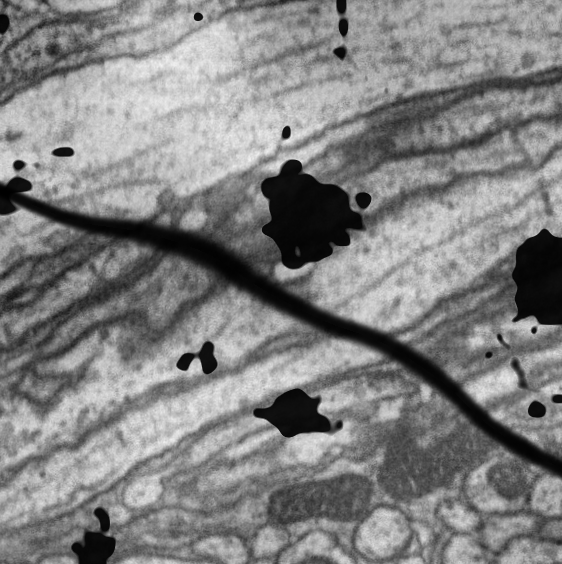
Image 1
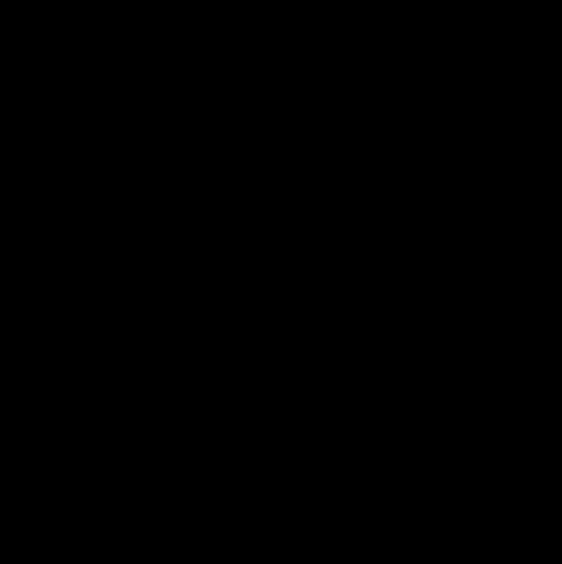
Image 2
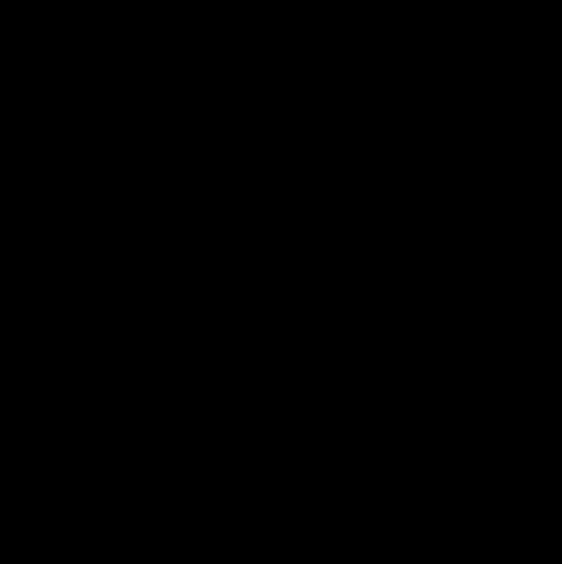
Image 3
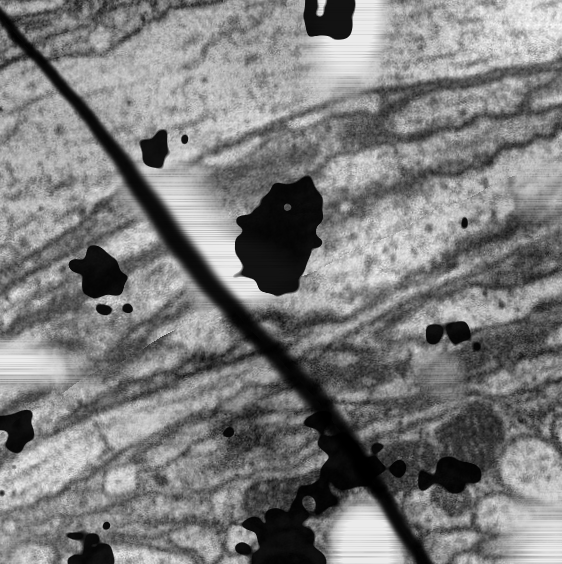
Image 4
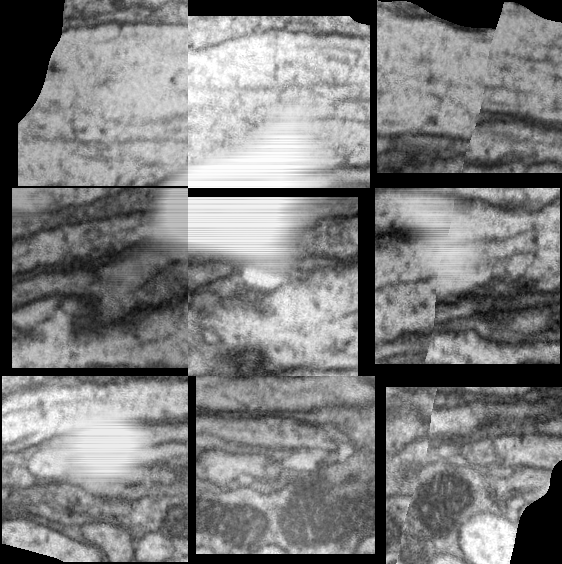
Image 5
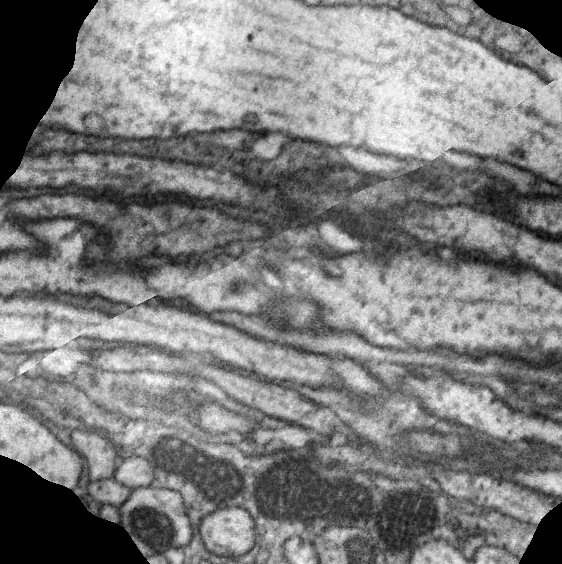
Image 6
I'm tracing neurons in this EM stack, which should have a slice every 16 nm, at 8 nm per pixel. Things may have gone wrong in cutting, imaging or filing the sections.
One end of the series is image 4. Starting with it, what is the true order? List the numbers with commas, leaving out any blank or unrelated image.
4, 6, 5, 1

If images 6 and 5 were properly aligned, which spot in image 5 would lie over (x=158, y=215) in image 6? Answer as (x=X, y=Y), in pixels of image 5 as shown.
(x=130, y=270)

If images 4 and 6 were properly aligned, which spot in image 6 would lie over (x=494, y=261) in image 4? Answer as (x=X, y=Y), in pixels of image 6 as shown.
(x=516, y=379)

